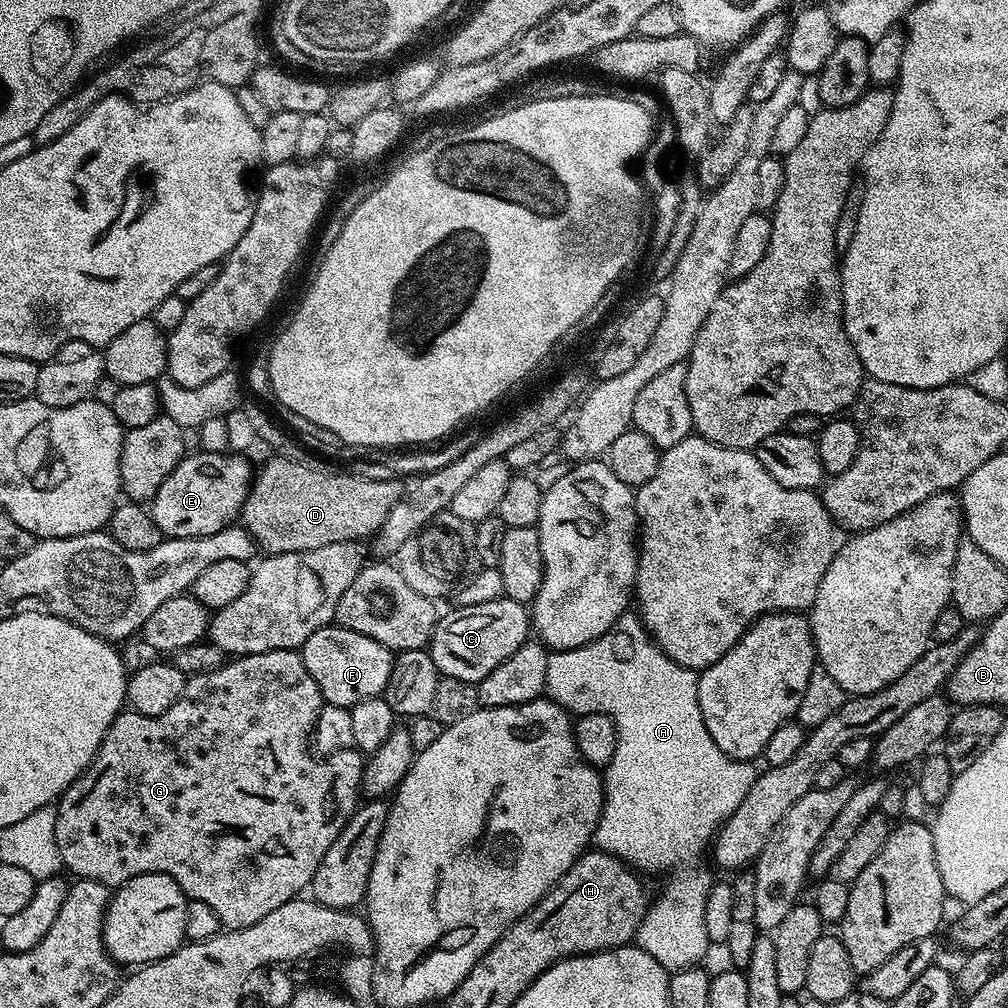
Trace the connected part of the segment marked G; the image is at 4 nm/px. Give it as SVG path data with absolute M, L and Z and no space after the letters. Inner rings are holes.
M287 648L238 656L229 659L213 672L189 675L184 681L184 689L178 702L174 702L174 706L170 706L170 710L166 710L166 714L161 716L147 716L131 710L121 711L120 715L114 718L110 730L106 730L102 746L97 750L90 766L60 795L56 804L54 838L58 842L61 865L67 871L69 868L73 877L102 882L112 890L142 874L161 872L174 878L174 882L178 882L189 900L206 902L206 906L210 906L210 910L218 914L225 929L254 926L254 922L266 918L266 914L278 910L278 906L297 899L303 893L300 891L303 888L305 891L311 885L322 858L326 858L326 850L330 850L334 838L338 838L338 834L356 811L362 796L360 779L364 773L365 757L359 751L343 748L323 758L317 758L310 747L310 737L316 727L321 707L318 682L310 678L310 670L306 670L299 651Z

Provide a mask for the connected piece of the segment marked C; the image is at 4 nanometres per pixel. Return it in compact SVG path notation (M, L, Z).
M499 596L494 602L482 602L482 606L453 609L437 619L430 641L432 661L441 676L462 678L462 682L477 685L490 670L498 670L498 666L530 638L529 609L508 596Z

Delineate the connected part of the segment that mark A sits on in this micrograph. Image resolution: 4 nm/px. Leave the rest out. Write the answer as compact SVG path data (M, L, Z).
M625 614L614 622L614 626L606 634L594 638L594 642L586 642L586 646L578 646L574 650L562 650L552 652L548 657L548 669L546 670L546 686L544 687L547 699L553 700L558 706L562 706L573 717L585 716L586 714L606 714L614 722L618 730L618 746L614 746L614 758L608 763L608 767L603 769L604 777L604 805L602 814L596 823L596 834L594 844L599 851L608 852L611 856L616 856L623 860L625 864L639 870L641 873L647 872L676 872L668 880L668 885L660 892L660 897L653 899L648 906L648 912L642 918L640 929L636 932L635 943L650 958L654 958L662 967L675 970L678 968L690 968L701 963L700 959L710 951L708 935L706 934L706 894L712 889L714 877L704 868L696 868L696 863L709 851L710 845L720 826L738 810L742 798L754 786L758 775L758 768L755 763L746 760L735 760L730 758L722 750L718 750L718 742L710 738L710 730L706 730L706 722L702 722L702 710L698 706L698 676L693 669L686 666L678 666L667 654L659 648L651 636L648 635L644 624L640 621L639 615Z

